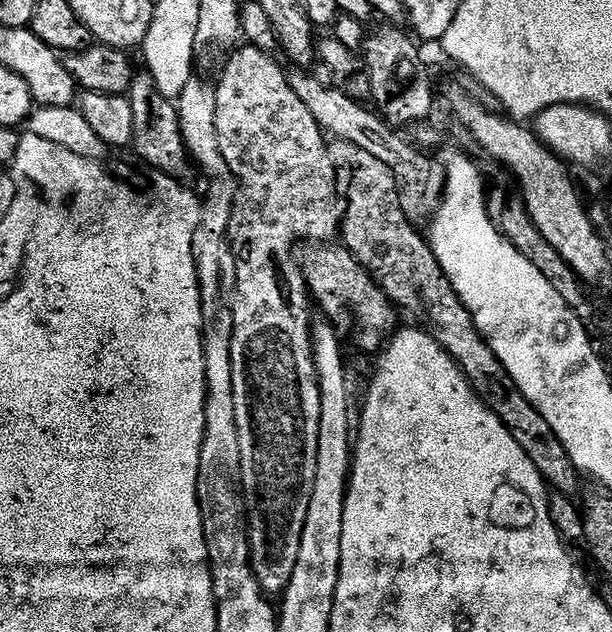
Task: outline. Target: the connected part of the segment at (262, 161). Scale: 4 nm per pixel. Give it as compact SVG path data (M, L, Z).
M244 45L241 51L235 51L231 52L233 55L215 84L218 143L238 185L228 231L237 263L232 305L236 322L232 330L234 421L238 429L240 480L244 486L252 575L265 595L276 597L288 588L294 565L298 565L306 509L310 509L310 493L314 493L314 469L318 469L320 386L312 360L314 319L308 316L310 294L292 250L299 239L332 241L339 236L342 197L336 191L336 170L325 132L314 121L310 109L302 105L298 93L289 87L285 68L280 68L261 47Z

